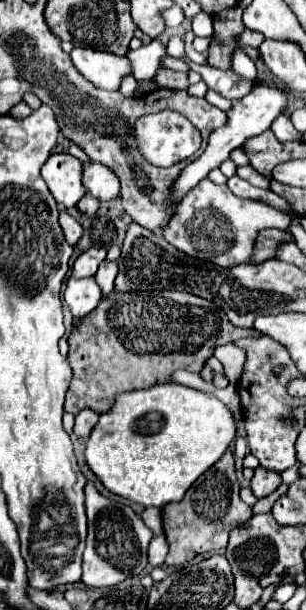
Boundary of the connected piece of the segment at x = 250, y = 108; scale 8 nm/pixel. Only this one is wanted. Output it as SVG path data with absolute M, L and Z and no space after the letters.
M254 85L252 91L244 97L244 99L238 99L238 101L232 101L234 107L228 111L228 119L224 123L224 127L216 129L214 133L210 133L208 137L208 145L204 149L204 153L192 161L186 169L182 169L182 173L174 179L174 183L170 185L170 195L172 195L172 201L174 205L178 205L192 187L198 185L198 181L202 181L204 177L208 177L208 173L216 167L220 167L222 161L226 161L230 157L230 153L238 147L242 147L242 143L250 137L256 137L260 133L264 133L266 129L270 129L270 123L284 111L286 107L286 91L284 89L278 89L274 85Z

